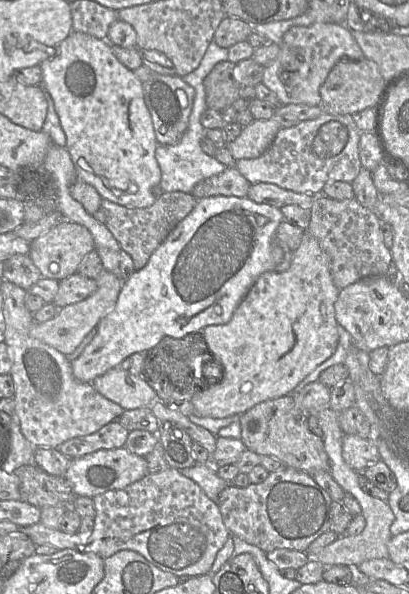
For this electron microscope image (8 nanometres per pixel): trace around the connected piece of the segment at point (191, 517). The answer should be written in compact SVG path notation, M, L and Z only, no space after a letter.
M175 468L149 473L121 490L92 497L96 514L91 533L65 533L41 522L23 528L37 546L92 552L105 559L120 550L134 550L159 569L178 577L201 576L211 571L218 551L230 533L219 506L193 480Z

